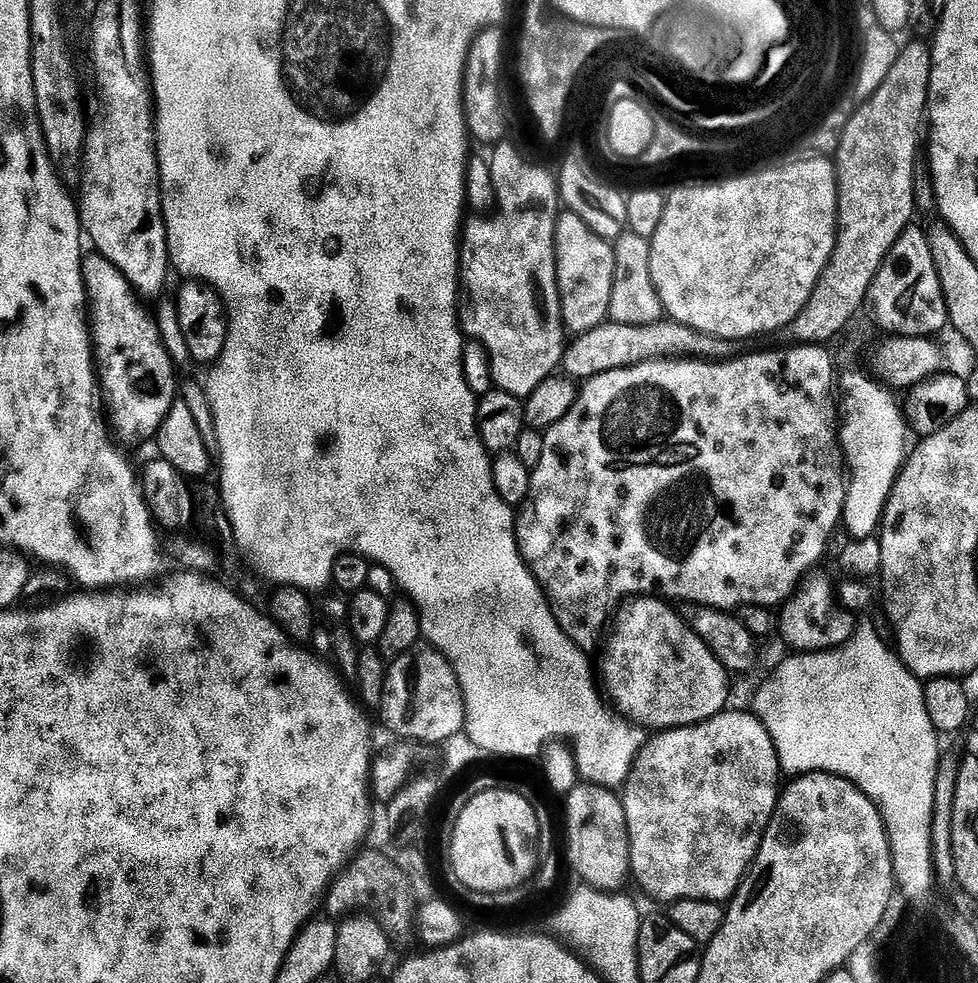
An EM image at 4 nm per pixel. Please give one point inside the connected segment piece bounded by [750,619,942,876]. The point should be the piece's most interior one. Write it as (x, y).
(857, 712)

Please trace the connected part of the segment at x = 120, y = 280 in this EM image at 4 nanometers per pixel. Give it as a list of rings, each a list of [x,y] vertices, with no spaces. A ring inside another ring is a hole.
[[[91,255],[84,256],[84,285],[88,291],[94,355],[98,361],[102,392],[106,397],[106,416],[117,441],[125,445],[136,444],[139,440],[151,441],[160,431],[166,414],[170,414],[170,406],[178,399],[177,369],[162,342],[160,327],[150,315],[149,309],[148,312],[144,309],[147,307],[132,289],[130,282],[126,282],[122,270],[118,270],[118,266],[114,266],[102,255]]]

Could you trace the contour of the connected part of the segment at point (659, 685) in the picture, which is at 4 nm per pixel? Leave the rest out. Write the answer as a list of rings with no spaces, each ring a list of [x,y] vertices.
[[[660,598],[629,599],[615,615],[616,629],[614,624],[608,649],[604,652],[604,661],[598,664],[603,691],[615,711],[645,730],[688,728],[691,724],[701,724],[714,718],[729,707],[728,669],[713,654],[708,642],[699,636],[697,629],[691,623],[688,625],[672,608],[675,607],[671,603]]]

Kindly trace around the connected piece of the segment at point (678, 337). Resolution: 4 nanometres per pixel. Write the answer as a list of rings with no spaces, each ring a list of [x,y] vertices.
[[[667,319],[650,326],[630,326],[629,324],[618,324],[615,322],[603,323],[594,330],[579,333],[576,340],[567,345],[562,361],[562,372],[565,377],[576,382],[587,382],[598,374],[606,374],[610,370],[628,368],[632,364],[641,364],[651,360],[663,360],[665,358],[701,358],[704,360],[731,360],[736,359],[742,352],[739,341],[722,339],[720,336],[711,336],[705,332],[694,330],[685,324],[679,324],[677,320]]]

